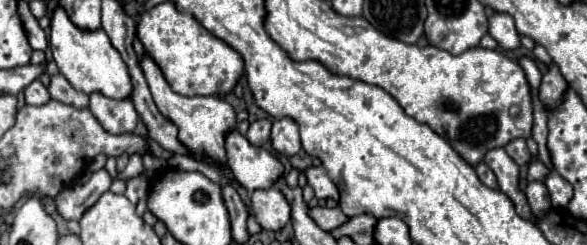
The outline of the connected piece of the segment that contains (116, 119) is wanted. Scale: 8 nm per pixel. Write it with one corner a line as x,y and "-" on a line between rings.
93,93
89,109
101,127
113,135
133,133
139,123
139,115
131,101
115,101
103,97
101,93

